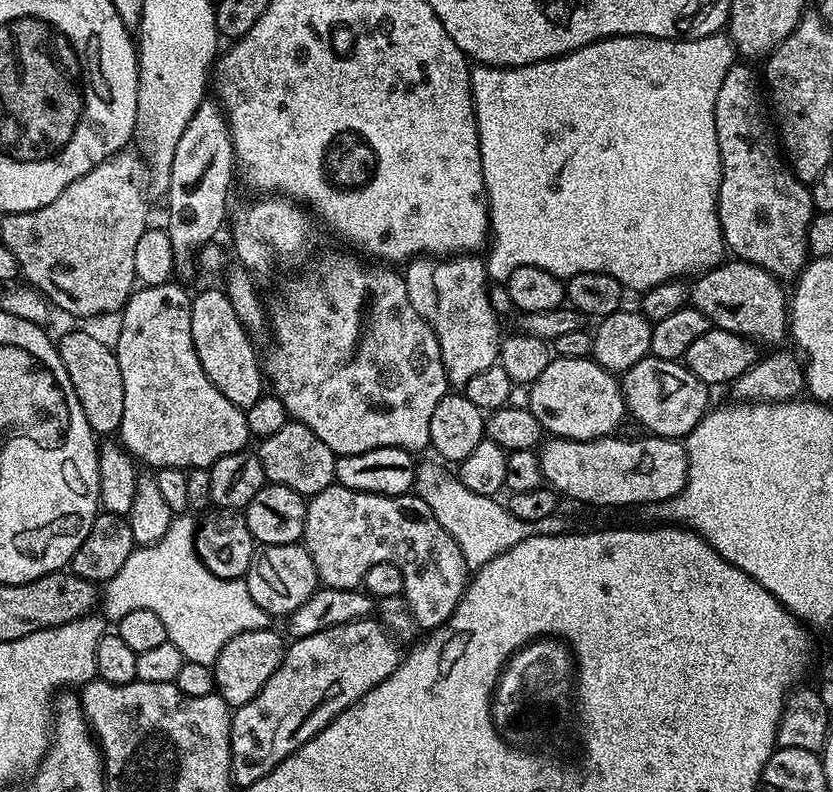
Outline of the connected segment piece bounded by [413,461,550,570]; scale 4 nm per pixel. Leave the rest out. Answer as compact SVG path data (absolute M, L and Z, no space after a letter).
M421 461L417 465L413 489L415 495L422 497L430 506L431 512L441 523L442 528L458 542L458 548L462 550L462 556L466 558L469 569L480 568L526 538L545 535L550 524L546 518L540 518L537 522L524 522L514 517L507 505L499 499L467 490L459 477L450 476L442 468L443 465L436 464Z

